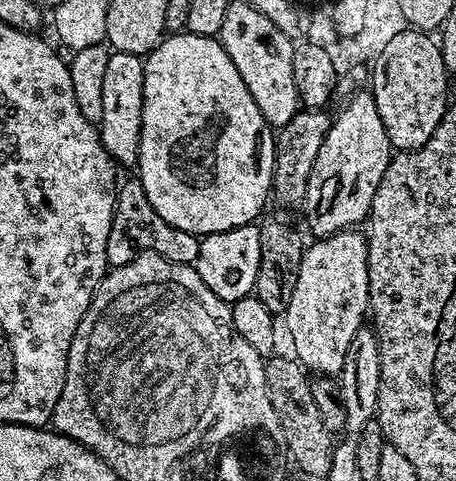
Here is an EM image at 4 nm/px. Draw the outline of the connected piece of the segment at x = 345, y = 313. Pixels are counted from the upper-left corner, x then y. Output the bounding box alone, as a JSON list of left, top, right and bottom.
[285,228,369,375]

